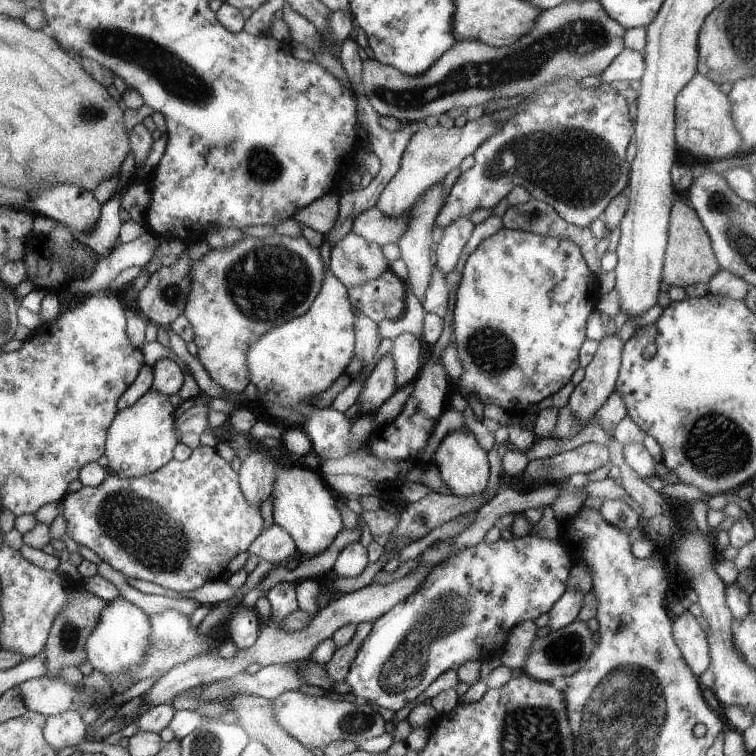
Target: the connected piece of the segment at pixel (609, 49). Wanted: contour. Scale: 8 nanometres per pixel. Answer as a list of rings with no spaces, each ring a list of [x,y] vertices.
[[[598,1],[566,2],[542,11],[523,37],[504,48],[484,45],[479,41],[456,41],[455,45],[420,77],[408,77],[396,68],[364,57],[361,75],[363,90],[366,99],[378,115],[392,116],[404,123],[418,123],[429,116],[439,117],[458,106],[466,109],[481,107],[488,100],[526,94],[561,77],[578,81],[587,76],[600,76],[614,58],[625,50],[623,42],[625,33],[626,28],[606,14]]]

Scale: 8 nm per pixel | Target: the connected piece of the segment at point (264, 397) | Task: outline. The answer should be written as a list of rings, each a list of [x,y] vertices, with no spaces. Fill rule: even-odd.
[[[329,239],[319,248],[324,278],[311,309],[284,325],[272,328],[247,349],[247,372],[258,389],[258,400],[282,428],[296,427],[304,415],[316,409],[316,394],[325,392],[344,374],[354,356],[354,328],[357,316],[352,312],[350,296],[344,284],[330,272]]]

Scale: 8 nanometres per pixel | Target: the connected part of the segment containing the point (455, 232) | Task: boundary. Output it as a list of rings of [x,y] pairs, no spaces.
[[[459,217],[443,228],[443,236],[436,248],[438,260],[435,265],[442,273],[445,274],[455,269],[475,225],[470,218]]]

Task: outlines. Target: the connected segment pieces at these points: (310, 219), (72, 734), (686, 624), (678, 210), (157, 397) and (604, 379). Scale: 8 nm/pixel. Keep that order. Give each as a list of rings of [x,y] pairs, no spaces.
[[[338,193],[326,194],[320,201],[301,209],[293,220],[300,225],[310,227],[323,236],[330,233],[338,224],[339,219],[339,196]]]
[[[65,711],[47,717],[43,736],[56,750],[67,747],[81,748],[84,745],[86,730],[87,726],[82,720],[82,714]]]
[[[686,611],[676,618],[674,638],[687,666],[691,668],[696,677],[700,677],[700,674],[706,672],[708,664],[711,664],[706,631],[702,630],[698,620]]]
[[[678,197],[671,207],[670,241],[667,245],[667,261],[664,266],[663,280],[670,287],[686,288],[690,285],[703,283],[708,285],[722,268],[719,266],[714,252],[714,244],[707,234],[699,216],[694,209]]]
[[[150,390],[115,417],[107,430],[105,460],[110,473],[122,479],[144,477],[173,460],[173,451],[180,439],[175,428],[175,408],[168,397]]]
[[[617,330],[617,332],[613,336],[606,336],[599,343],[598,350],[596,354],[594,354],[594,358],[592,358],[590,364],[586,366],[585,376],[583,377],[583,380],[575,386],[574,390],[572,390],[572,394],[570,394],[570,400],[568,400],[567,408],[572,412],[576,425],[586,425],[587,423],[590,423],[592,421],[592,418],[595,418],[596,412],[608,401],[608,398],[615,392],[615,383],[619,376],[619,369],[621,366],[621,353],[623,350],[623,344],[618,339],[618,336],[616,336],[619,331],[620,330]]]

